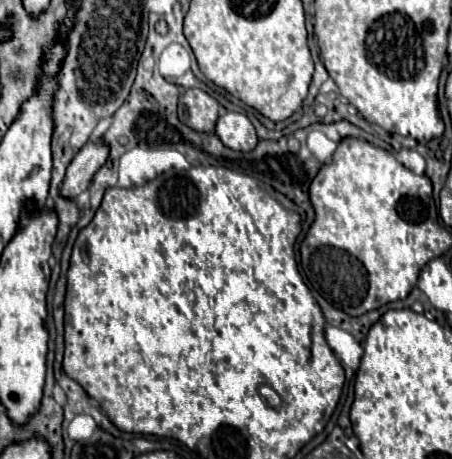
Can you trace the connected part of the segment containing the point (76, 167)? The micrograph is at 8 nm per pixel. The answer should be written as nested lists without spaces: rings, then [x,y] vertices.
[[[87,141],[67,169],[61,195],[77,197],[81,191],[85,191],[93,175],[105,165],[107,157],[109,145],[105,145],[105,141]]]

